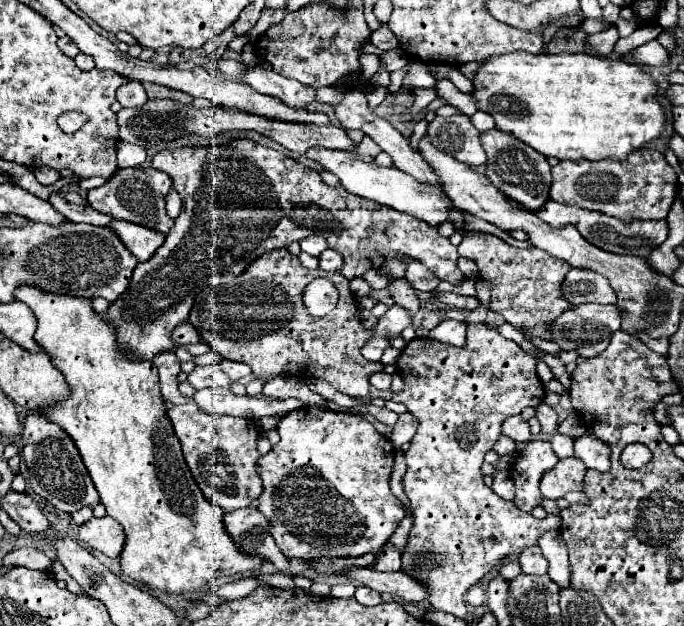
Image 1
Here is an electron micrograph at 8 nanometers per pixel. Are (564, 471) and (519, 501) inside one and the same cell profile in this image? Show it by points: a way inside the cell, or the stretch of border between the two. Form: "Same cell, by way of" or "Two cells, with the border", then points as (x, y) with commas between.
Two cells, with the border (543, 498), (539, 488), (540, 481), (547, 472), (550, 472), (550, 469), (554, 469), (554, 467), (556, 467), (559, 460)

